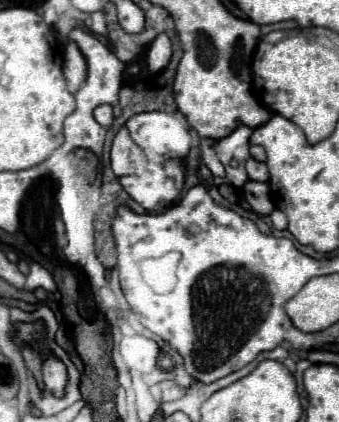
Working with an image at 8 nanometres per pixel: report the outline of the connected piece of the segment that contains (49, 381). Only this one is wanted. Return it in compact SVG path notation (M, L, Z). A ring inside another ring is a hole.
M44 360L44 386L48 392L62 392L66 386L66 368L62 368L60 360Z

